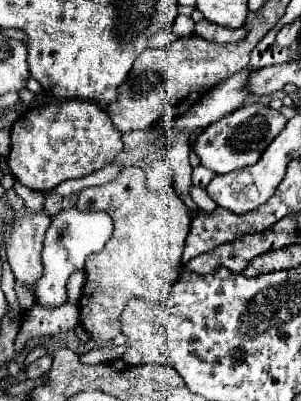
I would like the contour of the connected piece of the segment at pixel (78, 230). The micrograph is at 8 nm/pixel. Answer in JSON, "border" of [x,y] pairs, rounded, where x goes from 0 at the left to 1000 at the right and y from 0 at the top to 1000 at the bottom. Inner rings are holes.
{"border":[[[256,519],[209,524],[169,544],[169,564],[150,584],[143,608],[143,688],[103,713],[116,728],[116,753],[156,768],[196,768],[216,758],[216,708],[249,673],[276,673],[282,643],[309,628],[342,623],[342,613],[375,589],[375,554],[349,529],[262,529]]]}

